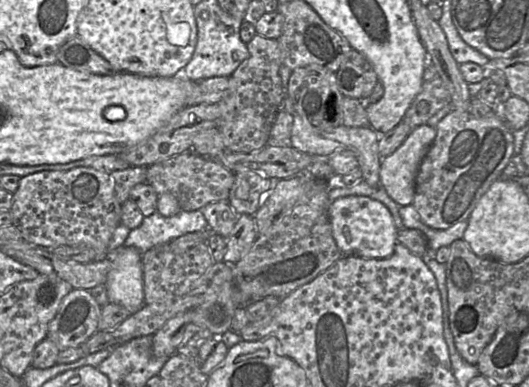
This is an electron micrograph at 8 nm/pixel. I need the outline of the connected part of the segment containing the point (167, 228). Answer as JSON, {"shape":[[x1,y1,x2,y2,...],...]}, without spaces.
{"shape":[[200,210,180,211,171,217,164,217,155,211,151,216,144,217,139,227,130,231,124,246,135,247,144,254,155,246,206,229,208,223]]}

